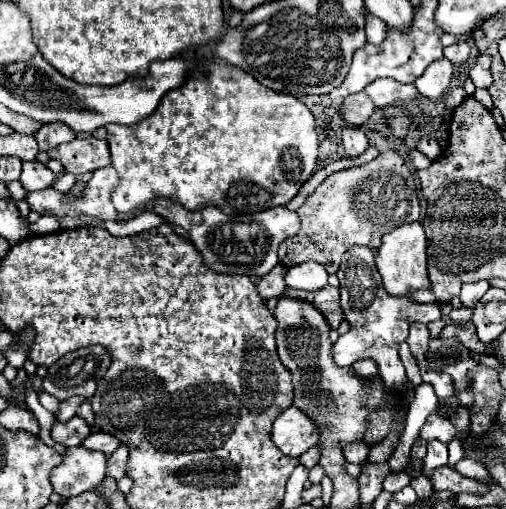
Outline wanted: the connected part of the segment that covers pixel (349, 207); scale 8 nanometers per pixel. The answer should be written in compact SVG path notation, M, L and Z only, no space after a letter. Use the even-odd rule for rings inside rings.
M395 150L381 152L375 160L329 174L297 210L301 230L279 244L279 262L285 266L317 260L329 274L335 274L343 252L355 244L377 250L381 236L403 224L419 220L419 198L415 176L403 156Z

